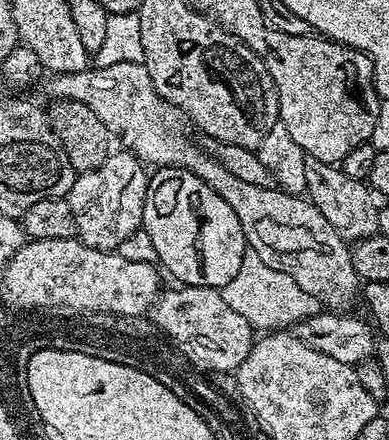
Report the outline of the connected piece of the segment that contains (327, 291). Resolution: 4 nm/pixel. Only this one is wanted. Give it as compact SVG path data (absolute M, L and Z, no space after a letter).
M115 63L115 67L102 69L90 67L78 73L58 73L48 79L50 81L46 80L44 85L46 84L45 89L50 93L50 98L58 101L78 101L91 107L91 111L99 115L103 127L107 127L110 134L116 140L118 137L125 144L122 146L146 166L191 171L199 179L203 179L203 183L207 183L220 197L227 199L227 203L231 203L231 211L239 215L239 227L243 227L246 246L254 249L259 259L267 263L267 267L275 267L275 271L283 271L291 275L291 279L295 279L295 283L303 287L303 291L315 295L315 299L319 299L322 306L330 310L348 310L350 308L348 305L356 297L358 300L359 278L353 266L350 246L339 235L339 231L335 231L335 227L331 227L331 223L323 219L323 215L315 208L312 201L295 193L287 193L280 187L264 189L255 187L251 183L243 183L243 179L235 179L235 175L231 175L231 171L227 171L223 163L201 152L200 144L188 137L191 125L185 114L179 107L163 99L159 91L155 91L155 83L151 83L151 75L147 75L144 64Z

